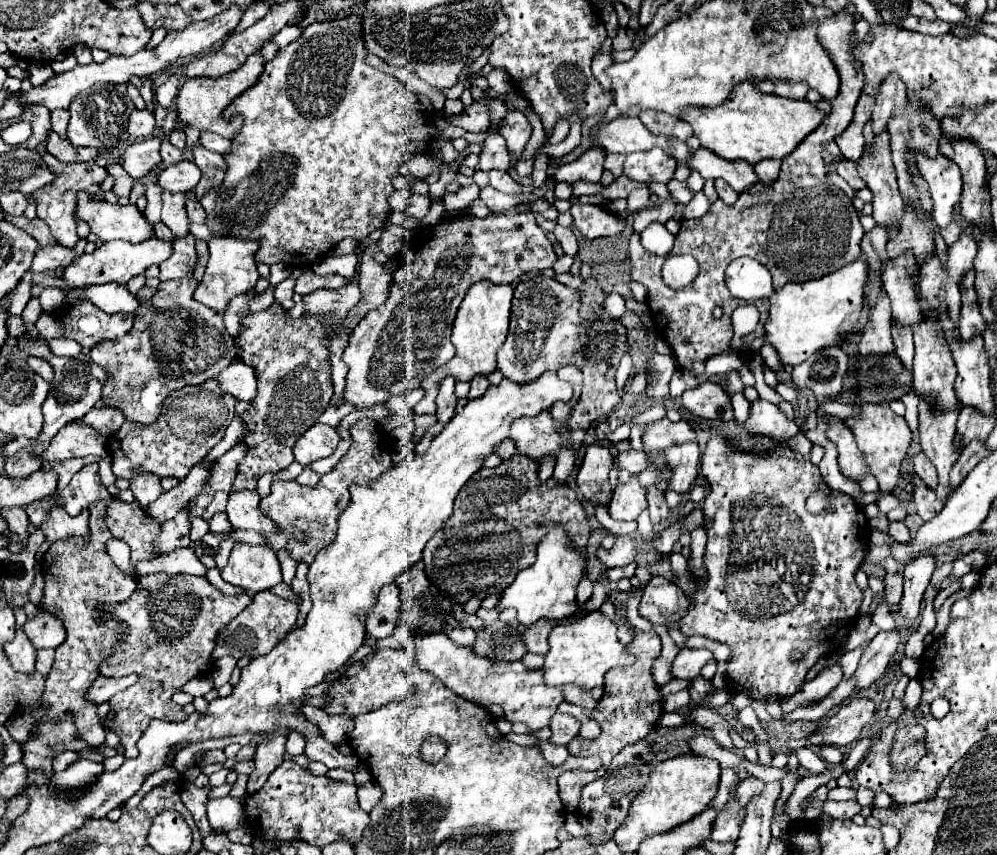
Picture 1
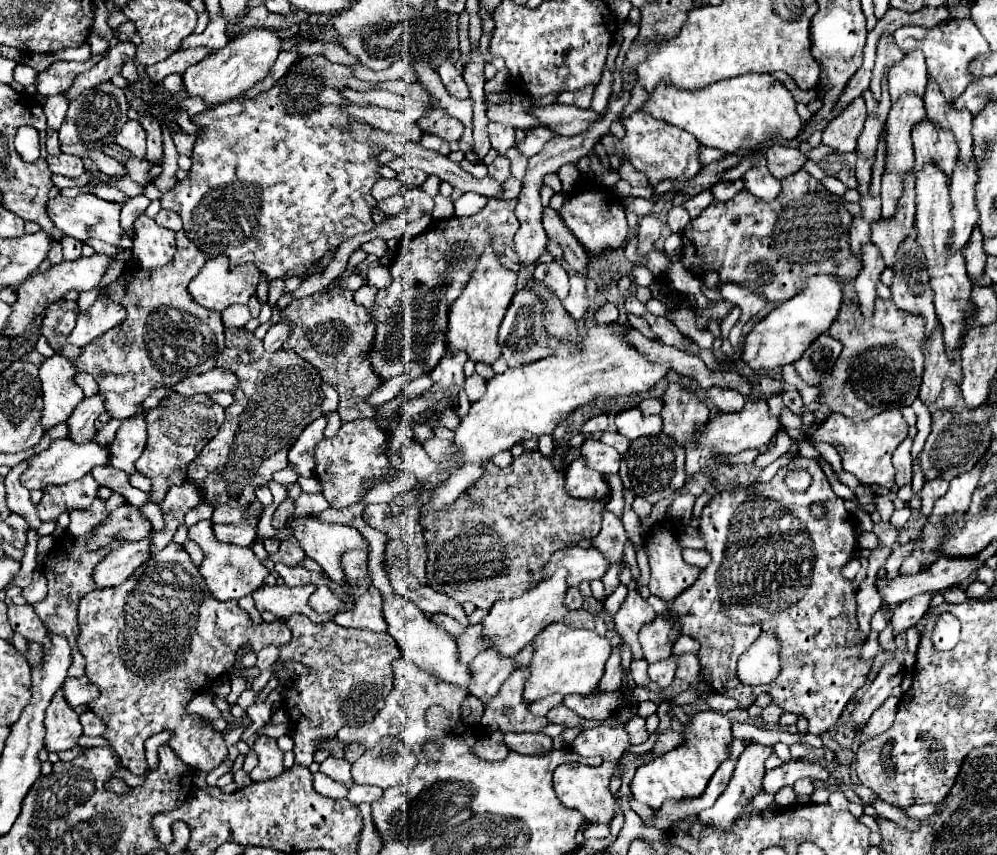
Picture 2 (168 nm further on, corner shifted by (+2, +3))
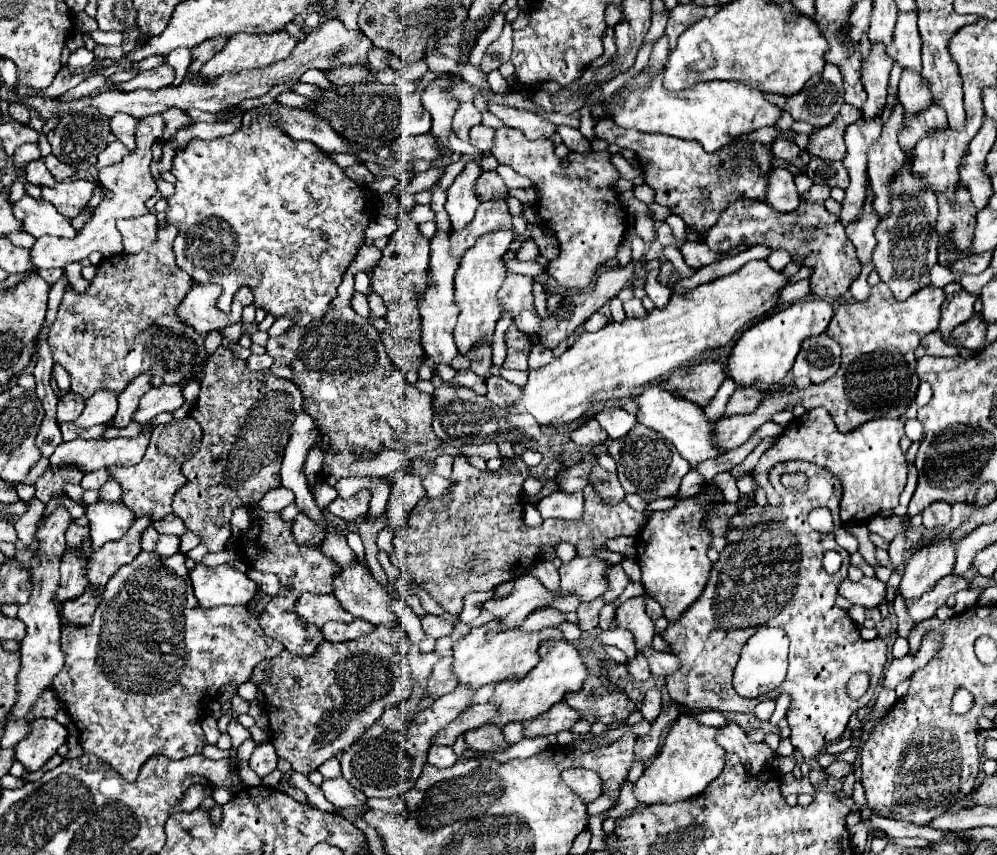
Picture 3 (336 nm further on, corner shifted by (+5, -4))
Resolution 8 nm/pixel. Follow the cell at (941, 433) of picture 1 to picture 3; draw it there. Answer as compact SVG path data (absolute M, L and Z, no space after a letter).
M966 290L946 296L946 300L942 304L942 320L940 320L940 328L938 328L942 338L950 336L956 326L964 324L966 320L970 320L974 316L976 300L978 300L978 294L970 294Z

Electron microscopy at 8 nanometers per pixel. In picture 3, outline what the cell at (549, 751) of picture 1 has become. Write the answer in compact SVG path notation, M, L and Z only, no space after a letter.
M484 724L480 728L468 730L464 732L464 742L468 744L470 750L476 752L488 752L488 754L496 754L496 752L504 752L510 744L504 740L502 730L492 726L492 724Z

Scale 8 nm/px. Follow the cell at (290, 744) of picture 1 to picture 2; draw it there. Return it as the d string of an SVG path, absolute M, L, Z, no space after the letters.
M291 615L285 619L285 625L291 629L293 639L281 649L279 659L291 659L305 663L313 669L311 675L297 677L287 695L287 703L283 703L283 709L291 715L291 721L295 725L293 741L295 741L295 763L311 765L313 761L313 741L321 737L335 737L337 731L343 725L363 725L371 721L385 705L385 697L391 693L395 685L393 675L393 661L399 657L399 645L389 633L373 633L373 631L361 631L361 629L347 629L341 625L335 625L333 621L325 623L313 623L307 615Z

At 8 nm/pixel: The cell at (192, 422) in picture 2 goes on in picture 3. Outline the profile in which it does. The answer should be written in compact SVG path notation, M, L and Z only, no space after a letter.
M186 416L184 420L174 420L170 424L160 424L154 428L150 446L144 454L144 458L130 466L108 466L108 474L112 480L116 480L122 486L122 502L134 512L136 518L148 516L154 522L162 520L164 516L172 514L172 496L176 490L184 484L184 476L180 474L180 466L192 458L194 444L200 444L200 426L192 420L192 416Z

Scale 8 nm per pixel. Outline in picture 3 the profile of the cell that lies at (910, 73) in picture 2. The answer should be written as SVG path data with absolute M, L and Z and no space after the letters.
M916 10L912 12L900 12L896 18L896 26L892 32L892 44L886 48L888 56L898 62L902 68L912 68L920 70L920 34L916 26L918 14Z

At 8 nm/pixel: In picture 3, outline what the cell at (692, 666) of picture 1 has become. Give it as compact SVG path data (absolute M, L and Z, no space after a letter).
M648 690L646 696L644 696L644 700L638 706L638 710L642 712L642 718L648 720L650 724L658 718L660 708L662 708L660 706L660 690Z

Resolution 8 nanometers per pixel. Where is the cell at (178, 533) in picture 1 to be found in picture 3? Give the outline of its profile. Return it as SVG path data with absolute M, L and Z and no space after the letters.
M96 592L94 598L88 594L82 594L80 598L70 600L68 604L62 604L60 616L66 620L66 626L88 626L100 596L102 596L102 592Z

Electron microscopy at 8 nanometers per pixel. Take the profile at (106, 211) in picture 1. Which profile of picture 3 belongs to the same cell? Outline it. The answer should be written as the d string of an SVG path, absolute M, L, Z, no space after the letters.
M24 196L14 204L12 212L14 212L14 218L22 222L22 232L28 232L34 238L40 238L44 234L58 236L58 238L76 236L70 220L64 220L64 216L56 212L56 208L52 208L50 204L44 204L42 200Z

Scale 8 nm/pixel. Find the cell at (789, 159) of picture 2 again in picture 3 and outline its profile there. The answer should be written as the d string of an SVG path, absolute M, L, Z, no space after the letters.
M778 138L774 144L772 144L772 152L776 158L782 158L790 164L794 164L796 168L804 168L808 162L810 162L810 156L806 150L800 150L792 140L786 140L786 138Z

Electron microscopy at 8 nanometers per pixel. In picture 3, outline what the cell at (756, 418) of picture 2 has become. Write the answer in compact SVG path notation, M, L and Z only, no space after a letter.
M660 386L646 388L642 394L638 394L634 398L634 402L638 406L638 412L636 412L638 422L652 428L652 430L656 430L656 432L660 432L662 436L666 436L676 446L680 456L690 462L690 466L696 466L698 462L708 460L708 458L716 458L720 454L716 450L716 446L712 444L714 424L704 418L700 406L696 406L688 400L678 400L672 394L664 392Z

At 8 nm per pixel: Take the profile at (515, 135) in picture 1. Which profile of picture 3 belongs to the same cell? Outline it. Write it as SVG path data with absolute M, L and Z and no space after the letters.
M480 124L480 126L474 126L470 130L470 144L474 148L478 148L480 152L484 152L484 154L490 152L492 140L494 140L494 128L490 128L490 126L482 126Z

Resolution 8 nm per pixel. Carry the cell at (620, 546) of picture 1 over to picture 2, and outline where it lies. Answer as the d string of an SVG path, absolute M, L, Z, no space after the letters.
M571 547L571 549L561 549L553 555L553 559L547 563L545 577L549 577L555 571L555 567L569 569L567 585L575 587L585 579L589 579L589 581L601 579L605 575L605 571L611 567L611 561L599 549Z

